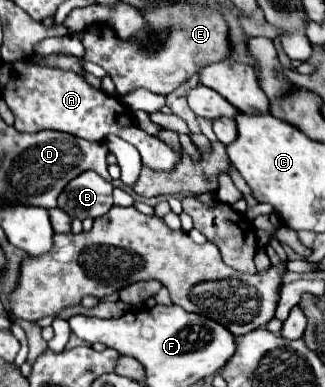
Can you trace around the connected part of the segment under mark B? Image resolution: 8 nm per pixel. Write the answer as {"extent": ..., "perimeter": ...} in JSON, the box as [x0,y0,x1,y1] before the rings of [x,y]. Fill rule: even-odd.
{"extent":[59,170,113,218],"perimeter":[[[87,170],[73,178],[59,194],[59,208],[71,218],[99,218],[113,206],[113,186],[99,174]]]}

